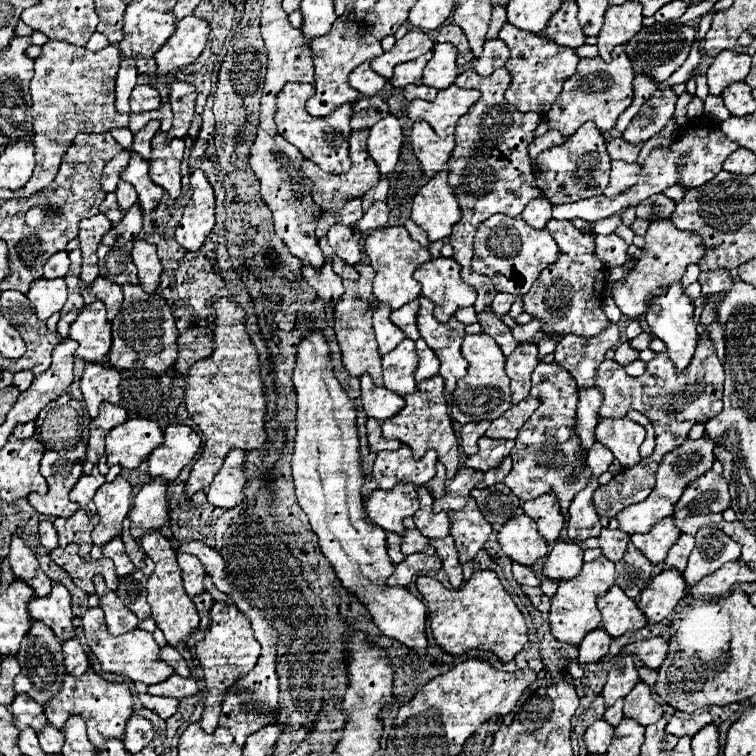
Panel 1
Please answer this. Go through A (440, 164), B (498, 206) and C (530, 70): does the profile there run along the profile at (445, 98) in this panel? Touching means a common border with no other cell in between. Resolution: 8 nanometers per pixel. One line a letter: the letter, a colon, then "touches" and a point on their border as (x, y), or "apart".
A: touches (432, 128)
B: touches (471, 106)
C: apart

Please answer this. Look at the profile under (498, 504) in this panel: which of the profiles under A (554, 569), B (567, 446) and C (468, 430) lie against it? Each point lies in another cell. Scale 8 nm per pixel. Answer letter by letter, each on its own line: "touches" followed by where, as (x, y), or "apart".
A: apart
B: touches (512, 491)
C: apart

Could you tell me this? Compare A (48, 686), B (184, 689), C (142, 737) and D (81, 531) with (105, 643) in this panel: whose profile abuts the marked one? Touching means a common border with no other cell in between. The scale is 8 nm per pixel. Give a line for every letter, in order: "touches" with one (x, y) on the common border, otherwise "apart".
A: apart
B: touches (162, 681)
C: apart
D: apart

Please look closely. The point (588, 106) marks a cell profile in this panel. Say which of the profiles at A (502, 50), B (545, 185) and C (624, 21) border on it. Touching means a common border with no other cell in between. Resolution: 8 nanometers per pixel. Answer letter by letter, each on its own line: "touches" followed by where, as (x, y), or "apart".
A: apart
B: touches (583, 124)
C: touches (611, 53)

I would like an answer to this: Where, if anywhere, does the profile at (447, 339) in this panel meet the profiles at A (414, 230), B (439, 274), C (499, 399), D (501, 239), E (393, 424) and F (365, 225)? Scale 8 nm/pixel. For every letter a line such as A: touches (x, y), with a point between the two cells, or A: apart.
A: apart
B: touches (433, 308)
C: touches (466, 362)
D: apart
E: touches (444, 381)
F: apart

